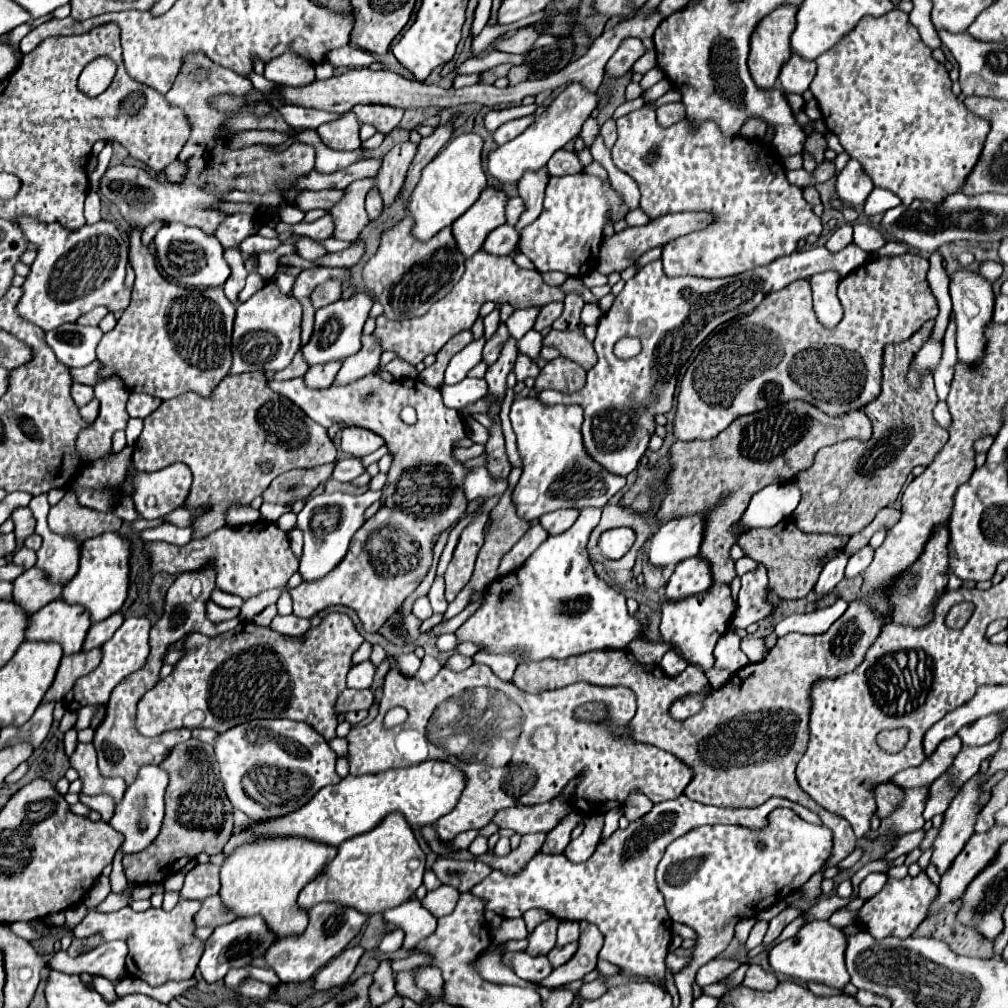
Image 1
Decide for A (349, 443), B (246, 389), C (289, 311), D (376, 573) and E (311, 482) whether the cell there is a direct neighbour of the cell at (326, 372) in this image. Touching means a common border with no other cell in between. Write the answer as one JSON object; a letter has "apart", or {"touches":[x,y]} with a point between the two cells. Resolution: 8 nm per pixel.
{"A":"apart","B":"apart","C":"apart","D":{"touches":[313,388]},"E":"apart"}

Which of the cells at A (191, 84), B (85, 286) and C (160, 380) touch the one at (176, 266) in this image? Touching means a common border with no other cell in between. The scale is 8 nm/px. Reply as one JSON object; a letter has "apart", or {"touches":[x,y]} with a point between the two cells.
{"A":{"touches":[192,226]},"B":"apart","C":{"touches":[176,281]}}

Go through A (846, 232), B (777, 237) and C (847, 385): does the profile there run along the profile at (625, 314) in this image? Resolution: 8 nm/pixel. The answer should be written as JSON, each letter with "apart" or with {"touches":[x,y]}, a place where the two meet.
{"A":{"touches":[837,250]},"B":{"touches":[720,277]},"C":{"touches":[765,296]}}

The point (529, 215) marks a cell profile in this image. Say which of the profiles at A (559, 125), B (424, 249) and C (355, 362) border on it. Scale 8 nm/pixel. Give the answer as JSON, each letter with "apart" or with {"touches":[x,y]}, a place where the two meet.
{"A":{"touches":[530,171]},"B":"apart","C":"apart"}

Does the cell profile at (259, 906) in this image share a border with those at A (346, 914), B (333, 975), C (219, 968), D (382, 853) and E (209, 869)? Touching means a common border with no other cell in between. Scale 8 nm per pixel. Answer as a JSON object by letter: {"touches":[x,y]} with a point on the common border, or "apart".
{"A":{"touches":[297,935]},"B":"apart","C":{"touches":[264,924]},"D":{"touches":[311,880]},"E":{"touches":[219,880]}}

